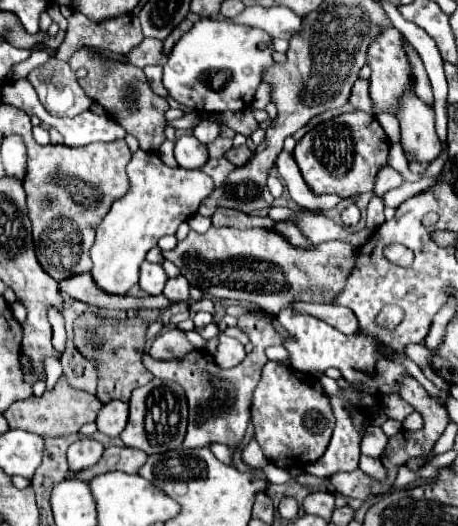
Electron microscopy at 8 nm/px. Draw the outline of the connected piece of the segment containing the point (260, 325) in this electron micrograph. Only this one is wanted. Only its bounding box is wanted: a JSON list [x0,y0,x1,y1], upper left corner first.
[144,316,283,448]

